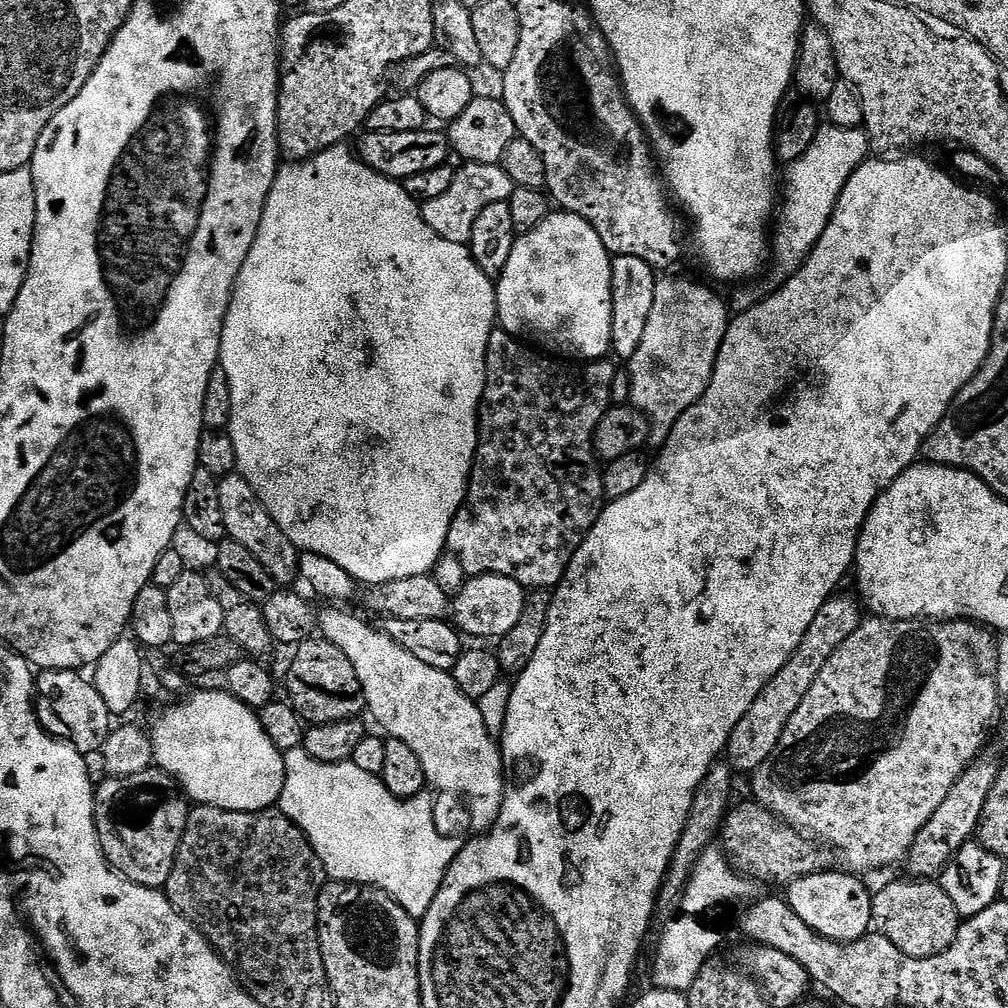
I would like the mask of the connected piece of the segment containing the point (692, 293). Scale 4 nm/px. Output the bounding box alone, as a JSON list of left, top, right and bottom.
[630,276,730,446]

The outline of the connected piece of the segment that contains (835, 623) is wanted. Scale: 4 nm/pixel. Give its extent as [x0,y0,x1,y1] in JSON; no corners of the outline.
[726,595,862,773]

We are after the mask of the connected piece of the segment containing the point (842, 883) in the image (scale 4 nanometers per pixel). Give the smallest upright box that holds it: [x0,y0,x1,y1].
[786,870,873,942]

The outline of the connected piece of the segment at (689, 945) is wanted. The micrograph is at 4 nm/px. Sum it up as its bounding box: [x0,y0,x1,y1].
[652,847,754,993]

